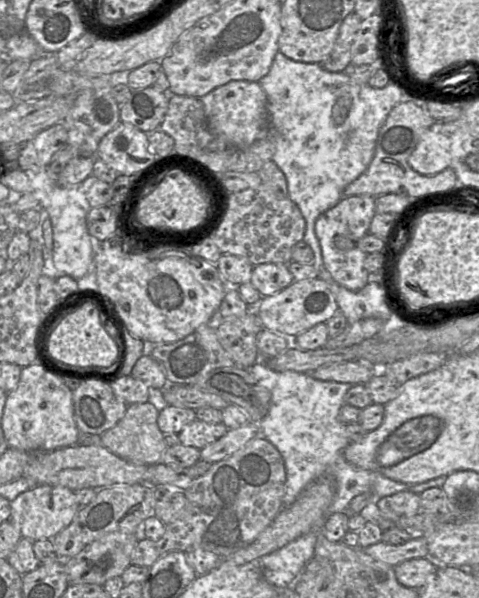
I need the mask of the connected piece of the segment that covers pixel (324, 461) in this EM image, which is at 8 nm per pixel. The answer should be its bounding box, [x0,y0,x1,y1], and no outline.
[248,360,446,515]

